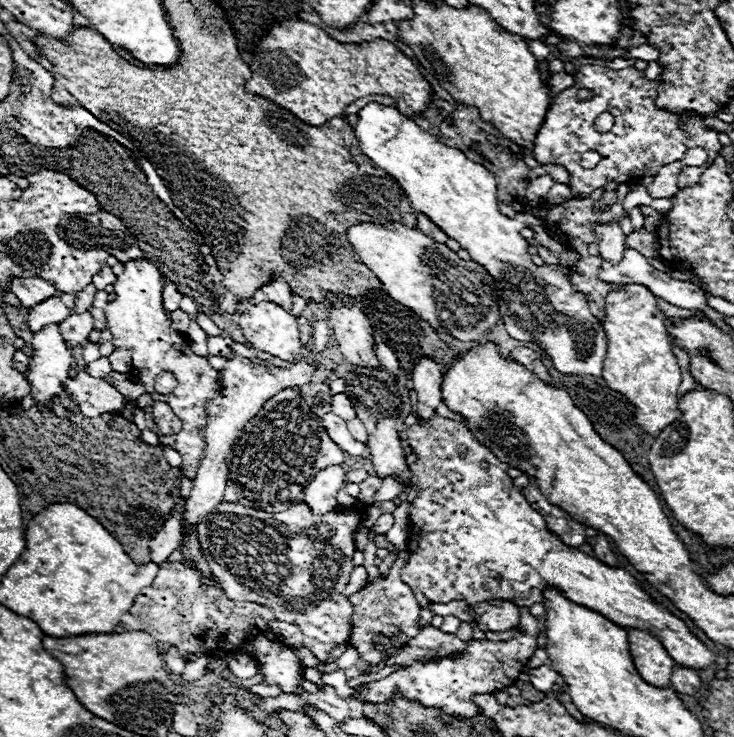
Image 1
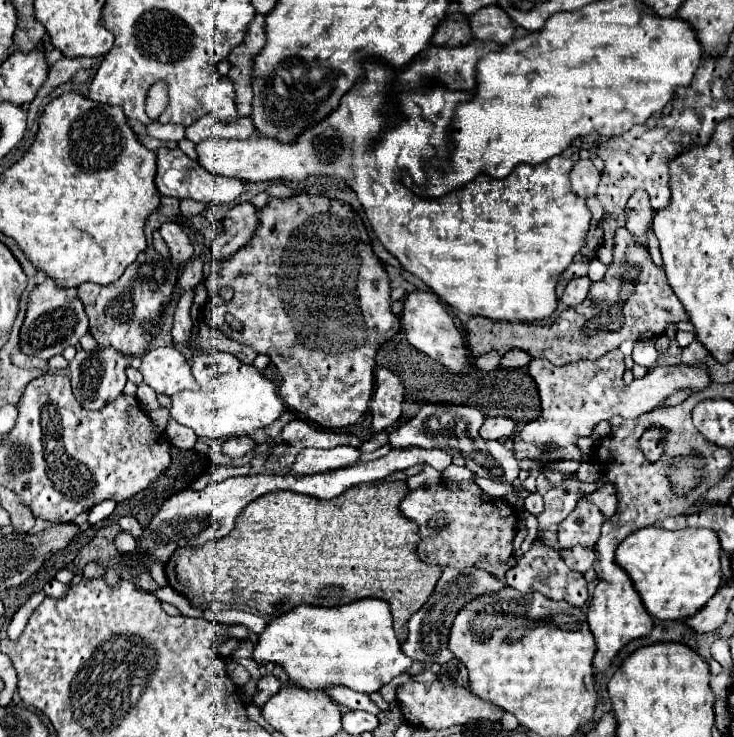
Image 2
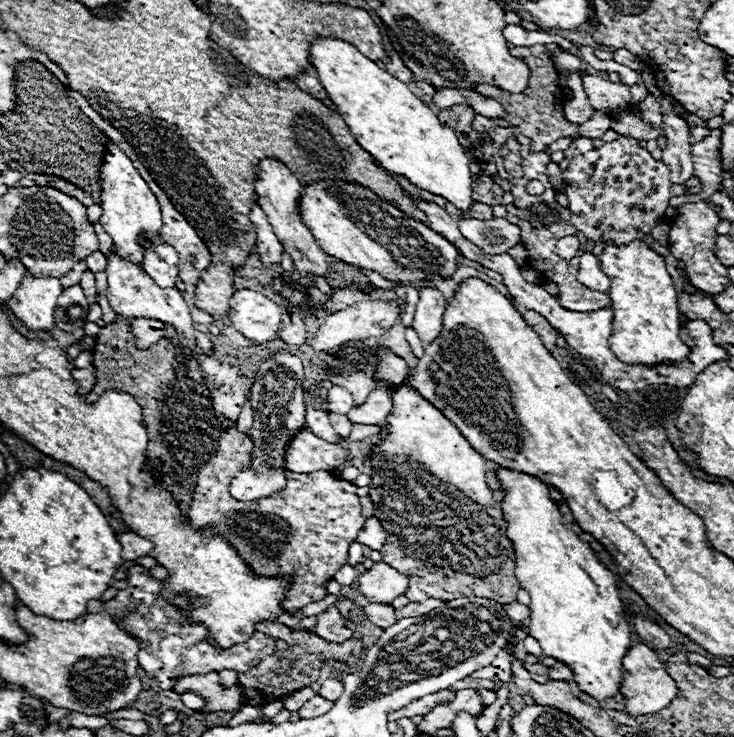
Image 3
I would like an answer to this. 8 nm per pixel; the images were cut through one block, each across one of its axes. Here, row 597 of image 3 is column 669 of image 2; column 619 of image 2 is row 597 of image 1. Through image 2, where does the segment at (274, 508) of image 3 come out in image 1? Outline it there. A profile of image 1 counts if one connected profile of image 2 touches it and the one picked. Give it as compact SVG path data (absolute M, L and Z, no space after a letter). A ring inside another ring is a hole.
M220 502L220 506L210 514L204 524L198 526L198 542L206 556L206 562L216 578L222 580L222 588L228 598L240 600L246 598L250 602L260 602L270 606L276 618L296 624L304 632L304 646L312 650L312 654L322 660L322 664L336 662L348 648L350 640L350 616L352 604L342 594L344 586L350 580L350 572L354 568L352 556L356 552L354 546L354 528L362 520L362 513L356 510L336 510L332 522L328 524L328 514L314 516L310 508L300 502L290 506L290 510L280 514L256 512L240 502ZM330 546L334 546L342 554L330 554ZM238 584L252 590L256 596L238 596Z

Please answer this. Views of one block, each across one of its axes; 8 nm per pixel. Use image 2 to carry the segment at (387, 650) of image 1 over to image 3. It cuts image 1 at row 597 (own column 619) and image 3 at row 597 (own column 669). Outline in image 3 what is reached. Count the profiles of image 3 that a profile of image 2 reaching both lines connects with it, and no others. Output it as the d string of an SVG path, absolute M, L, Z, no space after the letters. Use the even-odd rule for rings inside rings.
M376 562L374 568L366 570L358 578L358 590L368 598L372 604L392 604L394 598L406 594L410 580L396 572L392 566L384 562Z

